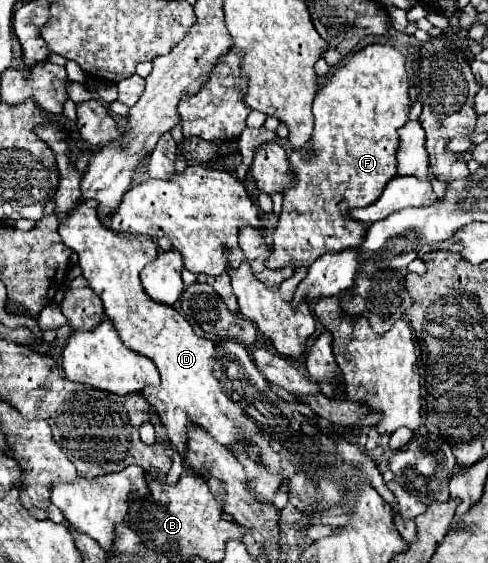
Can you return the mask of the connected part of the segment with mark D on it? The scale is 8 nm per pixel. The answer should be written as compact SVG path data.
M36 125L34 133L40 135L40 139L46 141L56 155L60 183L54 193L54 213L60 221L58 233L62 241L70 249L76 249L82 275L102 299L104 311L122 343L128 349L152 359L160 373L160 385L144 389L142 395L156 409L156 415L166 427L172 449L186 459L186 429L190 423L198 425L228 449L236 443L258 447L256 463L264 465L272 475L280 475L280 483L288 485L288 501L300 513L320 513L330 507L342 507L346 493L354 491L354 481L362 477L362 471L346 463L336 453L336 445L328 437L324 441L320 439L320 445L310 443L310 437L302 433L300 423L292 415L292 403L272 393L270 383L256 369L256 363L246 347L234 341L216 343L198 337L192 325L174 307L160 305L144 293L144 287L140 285L140 271L156 259L158 245L146 237L110 231L98 219L96 203L82 201L82 173L68 157L72 147L68 133L60 125Z

